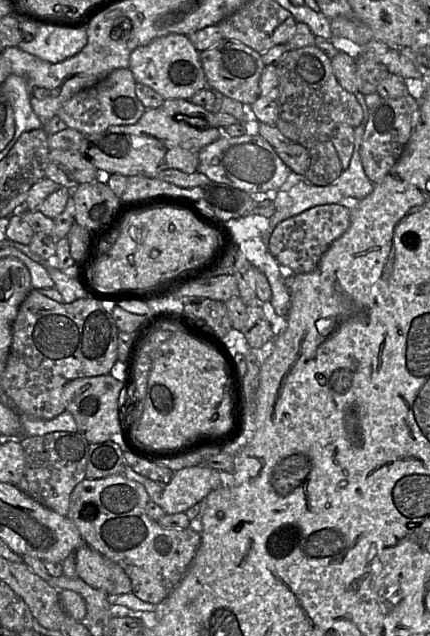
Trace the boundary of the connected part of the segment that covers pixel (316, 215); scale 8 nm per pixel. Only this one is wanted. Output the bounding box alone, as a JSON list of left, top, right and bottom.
[268,204,350,276]

